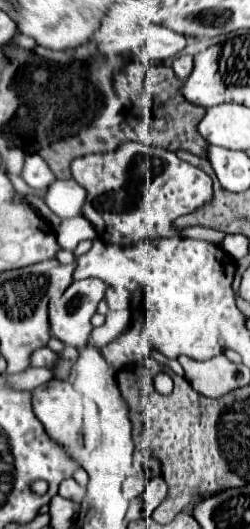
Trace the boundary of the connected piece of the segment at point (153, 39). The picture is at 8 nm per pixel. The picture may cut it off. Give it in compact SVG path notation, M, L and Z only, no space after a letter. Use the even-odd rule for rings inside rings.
M157 26L149 34L149 38L145 40L143 52L151 60L171 60L185 48L185 44L187 44L185 36L181 36L177 32L171 32L171 30L163 28L163 26Z

